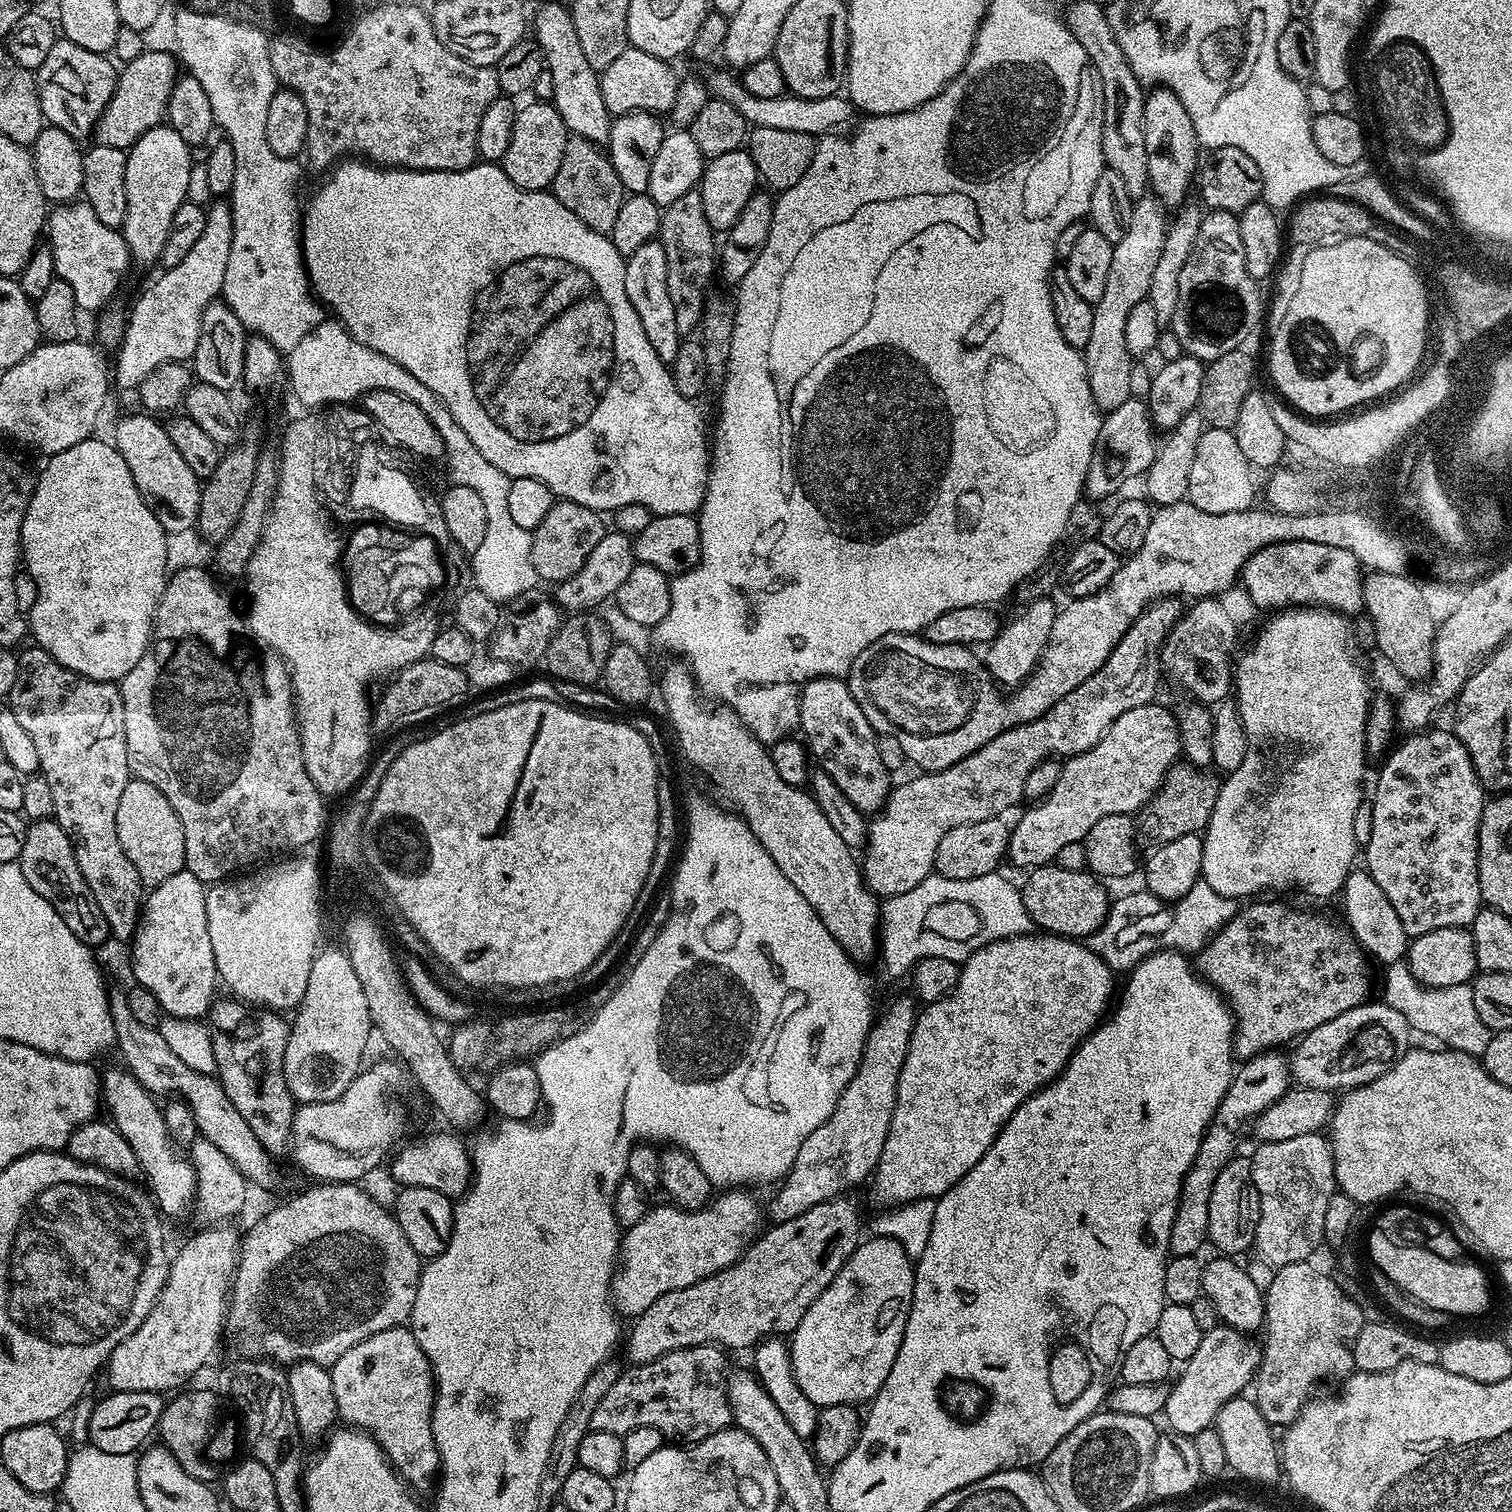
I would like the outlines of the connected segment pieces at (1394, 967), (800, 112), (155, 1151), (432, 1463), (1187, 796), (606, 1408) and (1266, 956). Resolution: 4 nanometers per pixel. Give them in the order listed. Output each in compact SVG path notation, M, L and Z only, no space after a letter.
M1407 961L1387 965L1382 984L1382 1000L1402 1014L1415 1033L1432 1036L1451 1051L1481 1057L1489 1045L1491 1032L1475 1009L1473 990L1469 983L1458 986L1425 988L1413 978Z
M731 71L728 72L707 73L708 91L715 99L730 102L730 106L734 106L734 110L738 110L738 114L742 114L742 118L749 126L769 128L770 130L795 130L798 134L810 134L819 138L843 129L840 128L843 124L851 125L853 123L854 105L847 95L802 98L785 94L778 98L754 98L754 94L750 94L750 90L746 90L746 86L742 86L739 75L733 74Z
M117 1066L108 1073L103 1073L102 1104L105 1109L112 1108L111 1123L115 1124L122 1138L130 1142L139 1171L144 1171L148 1175L147 1187L159 1211L167 1219L169 1216L172 1220L180 1220L187 1214L188 1208L190 1212L196 1199L196 1168L192 1165L191 1159L185 1153L183 1156L180 1153L183 1151L173 1144L168 1136L161 1105L156 1103L157 1097L147 1092L142 1082L138 1082L138 1078L134 1078L131 1072L123 1067Z
M397 1326L390 1330L382 1330L362 1342L358 1342L358 1346L346 1350L346 1354L342 1354L342 1358L338 1358L338 1362L334 1362L330 1365L330 1371L332 1373L332 1381L334 1382L334 1402L336 1403L337 1417L339 1417L345 1425L362 1432L367 1432L372 1439L376 1440L380 1444L380 1449L384 1451L384 1455L388 1457L388 1463L404 1477L405 1481L407 1481L413 1489L419 1490L419 1488L428 1488L431 1484L433 1487L434 1481L437 1479L440 1471L440 1455L436 1449L434 1434L432 1433L432 1403L436 1401L436 1386L430 1362L422 1350L422 1346L418 1346L411 1327Z
M1187 762L1173 764L1163 784L1138 813L1139 835L1156 844L1165 844L1174 842L1174 838L1182 838L1182 834L1203 833L1220 793L1221 781L1215 780L1212 774Z
M699 1344L693 1348L674 1350L649 1364L638 1364L621 1371L614 1386L610 1387L594 1410L591 1431L613 1432L615 1436L623 1437L625 1432L638 1426L654 1426L654 1430L658 1430L665 1441L675 1442L680 1446L691 1446L710 1438L710 1434L718 1434L733 1423L728 1390L725 1387L726 1367L724 1368L723 1355L725 1353L719 1347Z
M1262 898L1259 899L1262 901L1258 904L1250 904L1246 908L1241 907L1236 915L1230 918L1230 922L1226 922L1226 926L1222 926L1220 931L1201 948L1195 957L1197 960L1194 960L1199 975L1207 980L1213 988L1218 989L1221 996L1227 1000L1229 1008L1232 1009L1234 1052L1240 1058L1257 1056L1263 1052L1270 1052L1284 1046L1280 1044L1289 1043L1288 1045L1291 1045L1293 1041L1305 1036L1310 1030L1322 1026L1322 1022L1330 1022L1334 1018L1338 1018L1338 1014L1346 1014L1346 1010L1354 1010L1354 1006L1362 1006L1369 1003L1371 996L1368 995L1372 992L1371 986L1368 985L1369 957L1347 927L1341 926L1339 928L1338 925L1331 924L1326 917L1319 916L1316 912L1299 912L1296 908L1287 908L1284 904L1275 904L1274 901L1268 899L1272 898Z

